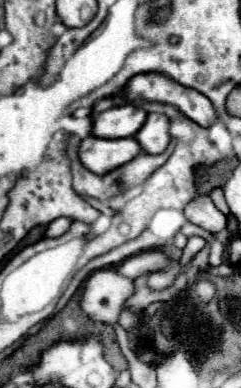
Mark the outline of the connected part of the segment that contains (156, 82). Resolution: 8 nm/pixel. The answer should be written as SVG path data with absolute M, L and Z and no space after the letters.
M139 73L131 77L123 87L123 97L129 103L147 101L173 105L201 127L211 127L219 121L209 97L205 97L197 89L179 85L175 79L163 73Z

